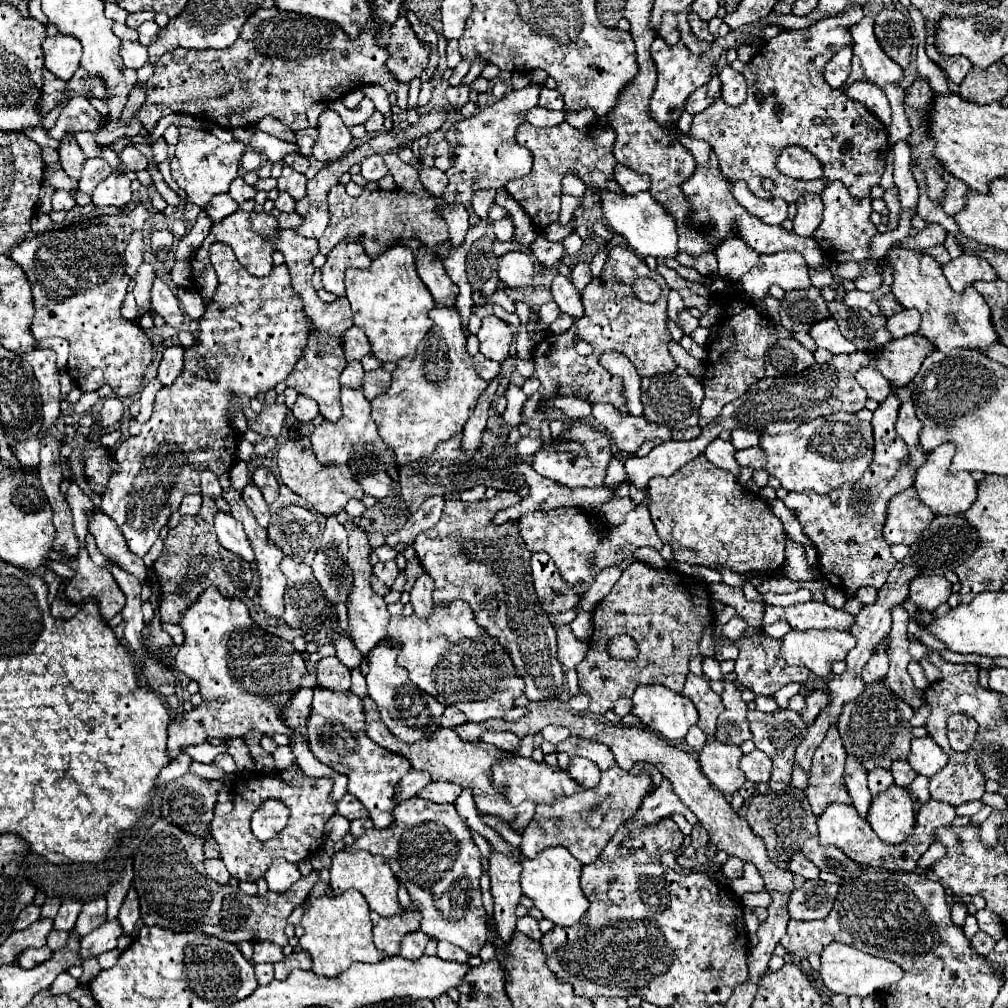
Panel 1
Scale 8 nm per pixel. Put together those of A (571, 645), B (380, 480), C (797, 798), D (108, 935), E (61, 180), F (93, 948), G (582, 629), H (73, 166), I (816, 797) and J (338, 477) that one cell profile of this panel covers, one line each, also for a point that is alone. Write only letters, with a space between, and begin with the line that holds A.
A
B
C
D F
E
G
H
I
J

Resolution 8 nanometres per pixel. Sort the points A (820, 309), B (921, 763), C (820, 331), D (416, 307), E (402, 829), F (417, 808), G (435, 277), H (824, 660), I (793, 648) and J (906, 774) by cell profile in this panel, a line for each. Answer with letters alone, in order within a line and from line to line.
A
B
C
D
E F
G
H I
J

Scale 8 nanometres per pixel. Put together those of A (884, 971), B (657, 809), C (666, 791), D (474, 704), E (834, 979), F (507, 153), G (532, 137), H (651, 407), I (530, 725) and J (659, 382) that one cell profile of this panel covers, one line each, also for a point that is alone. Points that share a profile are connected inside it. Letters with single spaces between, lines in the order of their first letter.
A E
B C
D
F
G
H J
I

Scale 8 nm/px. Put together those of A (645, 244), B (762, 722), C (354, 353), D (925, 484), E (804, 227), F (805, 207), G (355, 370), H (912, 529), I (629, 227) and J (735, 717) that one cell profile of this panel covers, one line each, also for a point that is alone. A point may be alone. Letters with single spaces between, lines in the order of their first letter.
A I
B
C
D
E F
G
H
J

